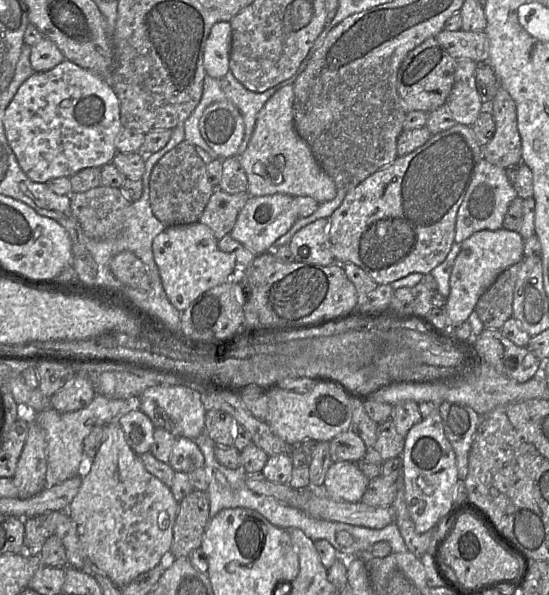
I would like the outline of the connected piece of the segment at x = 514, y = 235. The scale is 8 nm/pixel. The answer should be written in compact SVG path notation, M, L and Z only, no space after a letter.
M504 228L495 231L480 230L459 245L461 249L453 263L449 280L450 292L445 304L450 322L450 328L445 328L445 335L452 339L455 336L452 328L468 320L479 298L497 277L507 268L524 259L523 238L517 231Z

